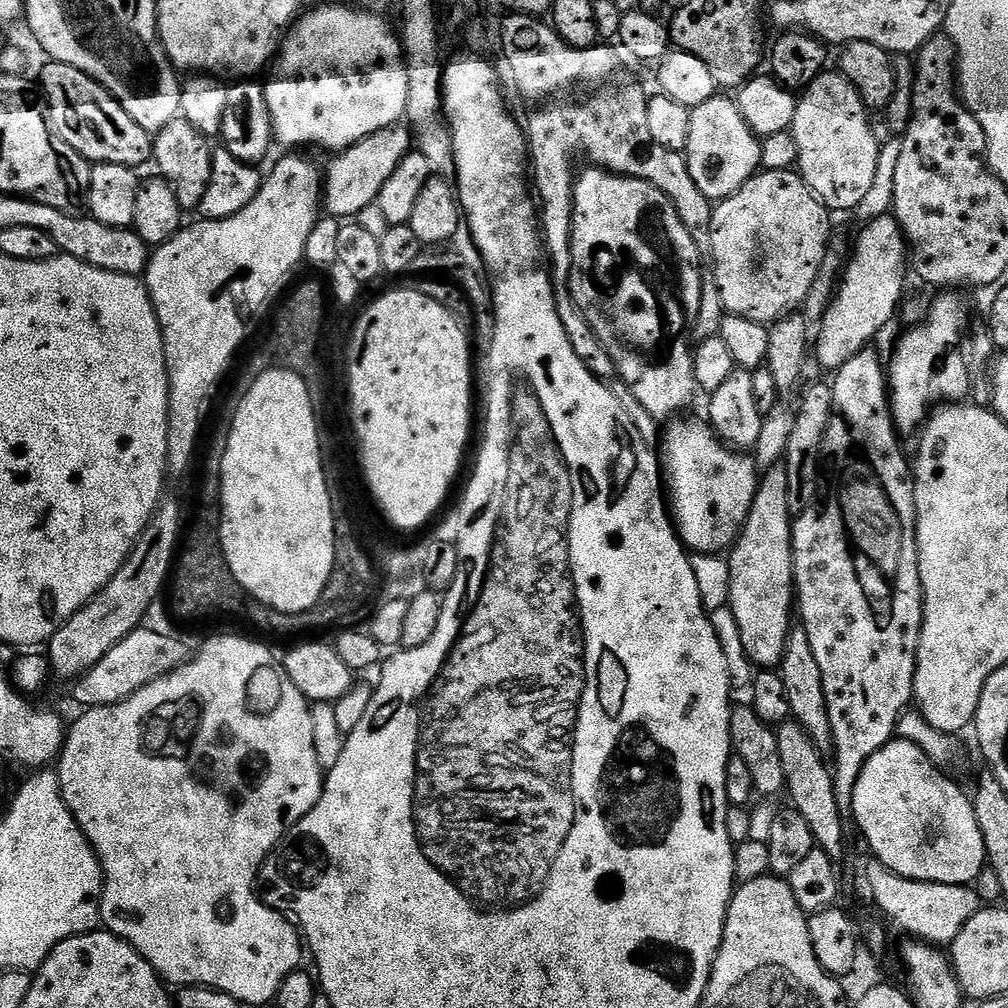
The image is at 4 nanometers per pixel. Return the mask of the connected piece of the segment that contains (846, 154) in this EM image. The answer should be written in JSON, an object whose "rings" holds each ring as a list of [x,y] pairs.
{"rings":[[[825,70],[809,88],[803,89],[796,101],[791,126],[798,142],[798,171],[810,191],[833,213],[857,208],[862,197],[874,186],[881,145],[872,133],[869,109],[865,108],[858,90],[836,70]]]}

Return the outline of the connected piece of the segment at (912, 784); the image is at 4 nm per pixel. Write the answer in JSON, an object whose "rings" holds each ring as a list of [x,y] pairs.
{"rings":[[[893,738],[886,746],[879,748],[871,758],[862,766],[862,774],[856,783],[854,798],[852,799],[852,814],[856,818],[856,827],[859,835],[864,835],[866,843],[872,847],[871,855],[885,864],[890,870],[897,872],[899,876],[905,876],[911,880],[933,880],[936,884],[966,884],[971,885],[979,878],[986,868],[984,843],[982,842],[982,830],[978,830],[978,818],[974,818],[974,806],[969,793],[964,793],[952,780],[943,776],[941,769],[926,755],[914,742]]]}

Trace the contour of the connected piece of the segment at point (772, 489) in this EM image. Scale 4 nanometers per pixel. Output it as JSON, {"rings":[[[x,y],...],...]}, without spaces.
{"rings":[[[776,462],[765,476],[763,473],[759,477],[750,514],[727,557],[730,566],[730,594],[727,605],[732,608],[734,618],[737,619],[745,654],[760,670],[772,670],[779,665],[788,645],[789,631],[794,624],[794,514],[788,508],[789,502],[788,470],[783,463]]]}

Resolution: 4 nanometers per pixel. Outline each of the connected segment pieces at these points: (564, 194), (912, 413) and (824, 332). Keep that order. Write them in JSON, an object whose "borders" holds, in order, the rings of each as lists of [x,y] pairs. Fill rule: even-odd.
{"borders":[[[[624,84],[621,88],[604,88],[577,104],[548,104],[545,108],[538,109],[529,118],[528,124],[526,120],[530,172],[534,177],[534,192],[538,197],[538,224],[550,257],[556,313],[562,322],[562,330],[566,330],[566,338],[570,338],[570,346],[574,346],[574,354],[578,354],[585,366],[601,378],[613,375],[614,357],[600,343],[584,315],[576,309],[568,289],[568,275],[572,265],[572,189],[574,173],[577,171],[576,159],[579,156],[585,156],[589,165],[613,172],[616,176],[629,176],[650,182],[650,186],[658,186],[658,190],[662,190],[662,194],[666,194],[666,198],[674,202],[678,218],[682,218],[686,230],[690,230],[690,238],[694,238],[701,261],[704,261],[700,265],[702,302],[694,321],[697,337],[705,340],[720,335],[720,327],[726,315],[724,303],[718,294],[718,282],[714,278],[714,266],[708,262],[712,259],[710,222],[713,201],[708,200],[706,194],[702,194],[702,190],[698,190],[698,185],[690,178],[687,159],[681,153],[666,150],[666,146],[658,146],[658,142],[654,142],[650,126],[646,122],[648,101],[649,97],[644,96],[638,85]]],[[[948,290],[932,304],[928,321],[908,332],[896,344],[892,361],[886,364],[886,379],[892,406],[892,421],[901,433],[915,433],[930,413],[945,402],[964,402],[972,387],[960,344],[969,327],[968,304],[955,291]],[[917,427],[917,428],[916,428]],[[916,428],[916,429],[915,429]]],[[[895,215],[879,216],[873,220],[867,221],[863,225],[864,229],[860,232],[860,237],[856,240],[856,249],[852,252],[852,261],[848,264],[848,270],[844,274],[844,281],[840,284],[840,289],[836,292],[836,297],[828,304],[828,309],[824,312],[824,317],[820,320],[820,333],[814,336],[814,360],[817,360],[822,367],[828,371],[828,374],[835,373],[836,369],[846,366],[846,362],[850,362],[850,358],[854,358],[854,354],[858,354],[865,346],[873,343],[872,339],[891,322],[896,316],[896,311],[900,308],[900,299],[904,296],[904,268],[906,272],[906,261],[910,256],[910,245],[904,238],[904,232],[900,228],[900,223],[896,221]]]]}

